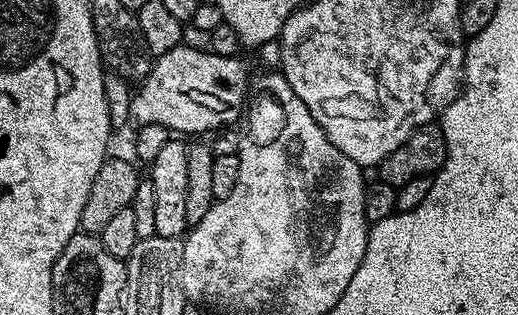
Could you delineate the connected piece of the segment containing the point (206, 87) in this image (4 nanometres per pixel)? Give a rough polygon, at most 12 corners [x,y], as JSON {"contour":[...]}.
{"contour":[[181,45],[159,56],[131,118],[181,136],[233,126],[242,58]]}

